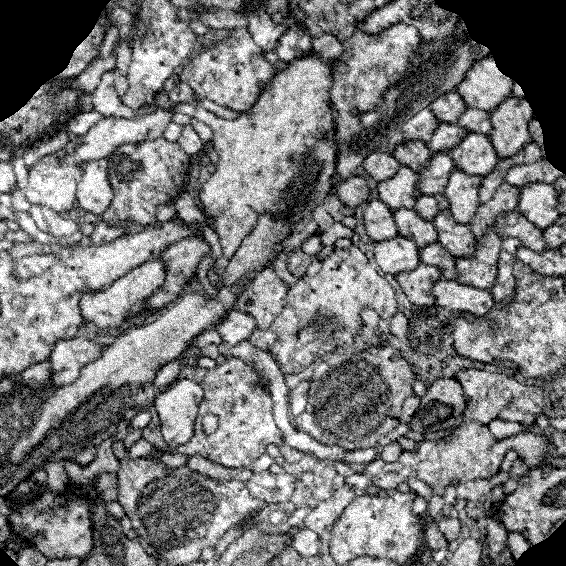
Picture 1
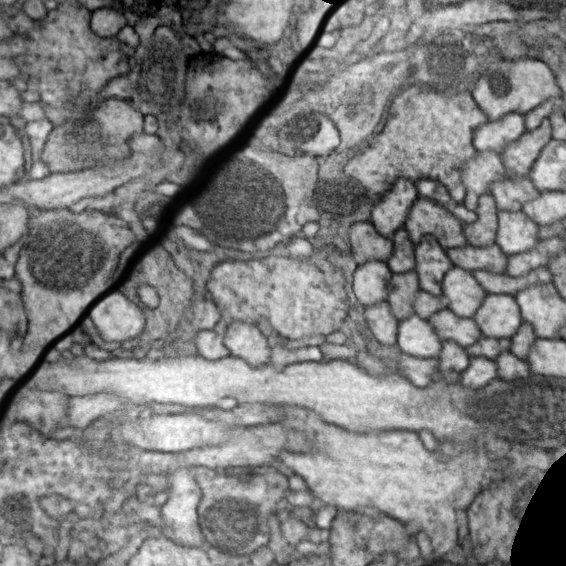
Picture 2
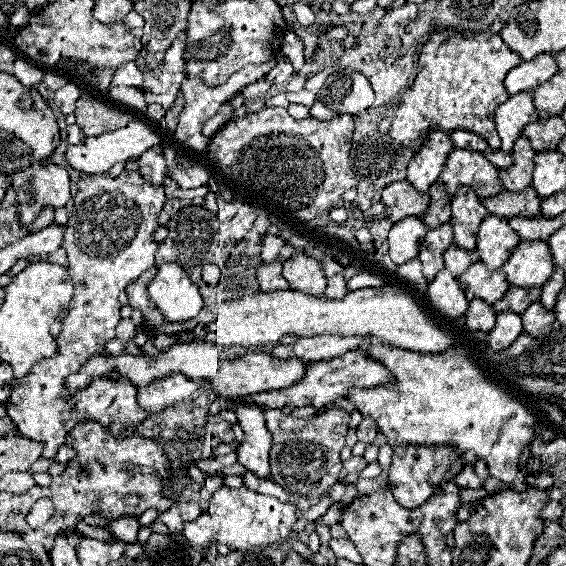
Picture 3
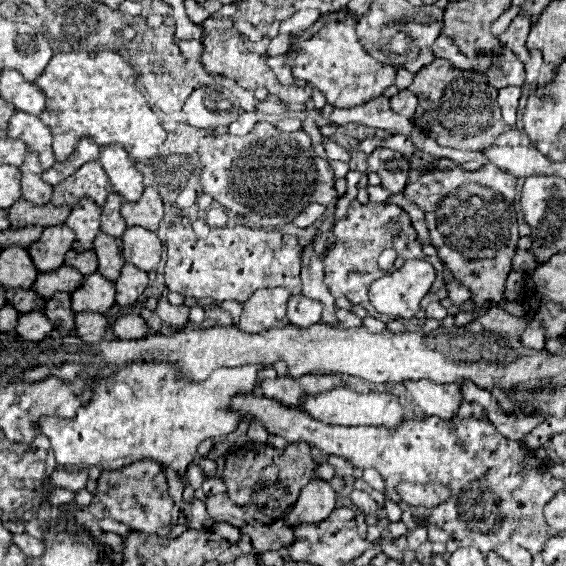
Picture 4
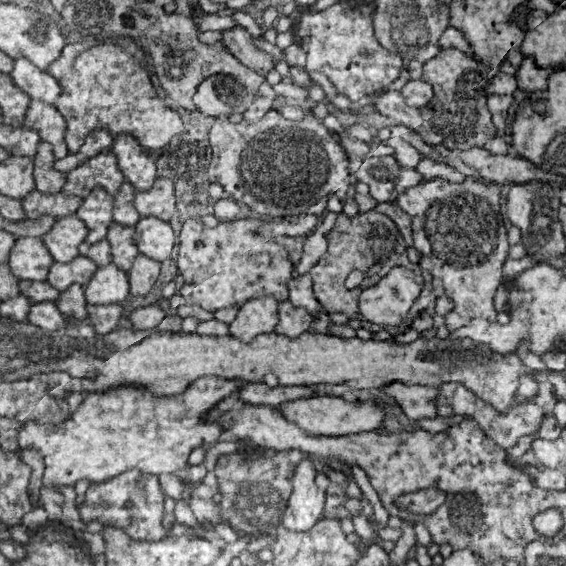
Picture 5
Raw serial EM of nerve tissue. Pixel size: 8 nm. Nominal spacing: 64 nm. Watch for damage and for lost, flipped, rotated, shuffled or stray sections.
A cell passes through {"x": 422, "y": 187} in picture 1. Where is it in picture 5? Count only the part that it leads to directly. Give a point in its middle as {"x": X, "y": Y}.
{"x": 77, "y": 272}

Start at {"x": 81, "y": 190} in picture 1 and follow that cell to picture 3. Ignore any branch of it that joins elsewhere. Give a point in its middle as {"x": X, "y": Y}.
{"x": 255, "y": 455}

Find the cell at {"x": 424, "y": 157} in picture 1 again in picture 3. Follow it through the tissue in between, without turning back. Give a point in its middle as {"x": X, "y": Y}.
{"x": 480, "y": 316}

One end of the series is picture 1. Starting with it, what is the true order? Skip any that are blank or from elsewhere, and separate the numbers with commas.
1, 4, 5, 2, 3

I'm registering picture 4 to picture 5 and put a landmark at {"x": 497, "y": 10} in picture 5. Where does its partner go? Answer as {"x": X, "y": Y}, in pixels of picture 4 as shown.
{"x": 486, "y": 19}

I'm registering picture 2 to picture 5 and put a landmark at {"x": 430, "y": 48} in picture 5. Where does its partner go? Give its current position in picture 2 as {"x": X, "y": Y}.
{"x": 135, "y": 101}

